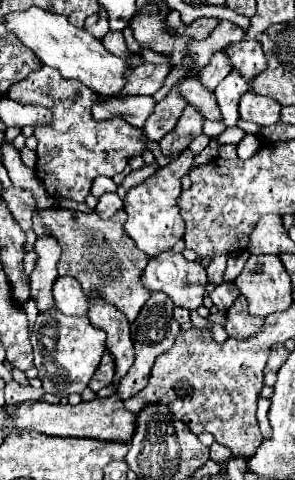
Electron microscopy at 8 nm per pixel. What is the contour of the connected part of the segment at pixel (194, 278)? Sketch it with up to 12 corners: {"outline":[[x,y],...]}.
{"outline":[[169,249],[141,281],[175,305],[203,305],[207,271]]}

